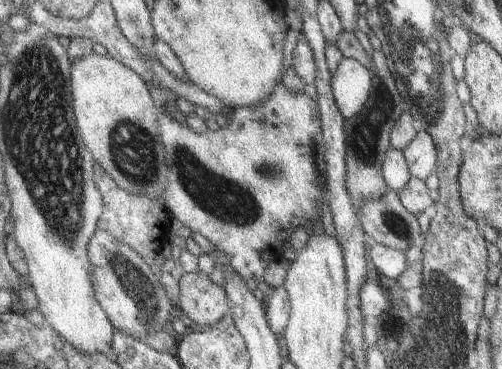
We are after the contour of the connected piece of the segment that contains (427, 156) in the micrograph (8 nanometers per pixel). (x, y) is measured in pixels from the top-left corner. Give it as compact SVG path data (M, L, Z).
M420 130L402 150L411 178L424 179L434 173L437 167L437 150L432 136Z

